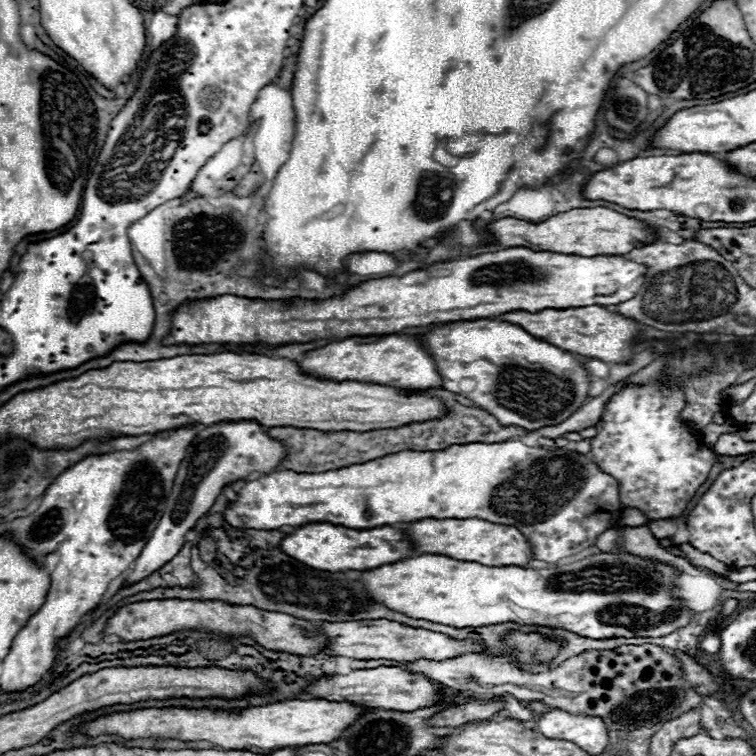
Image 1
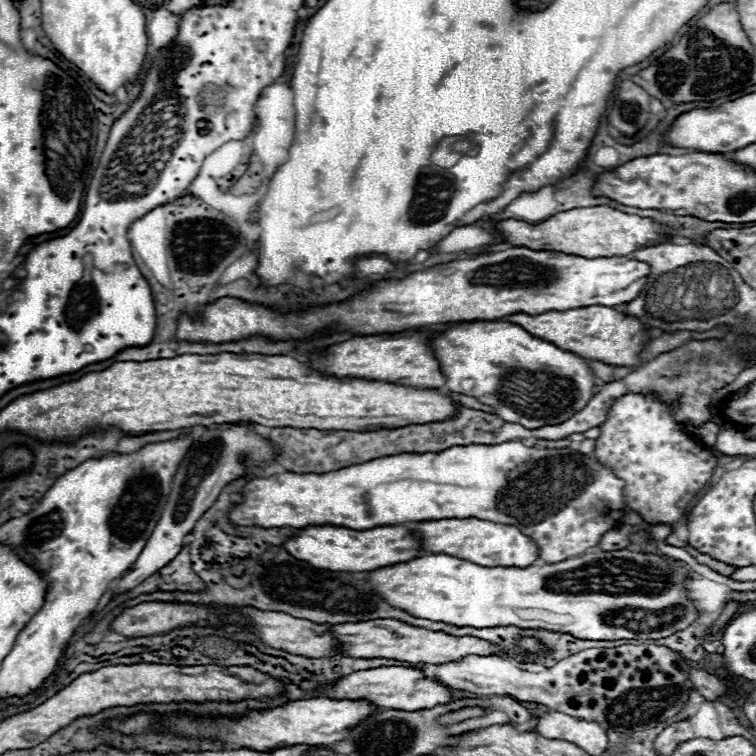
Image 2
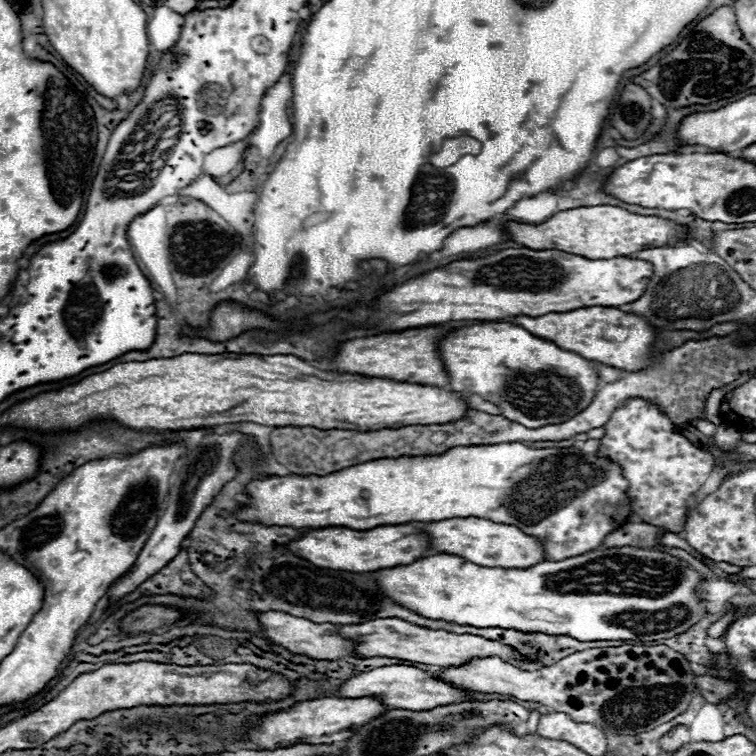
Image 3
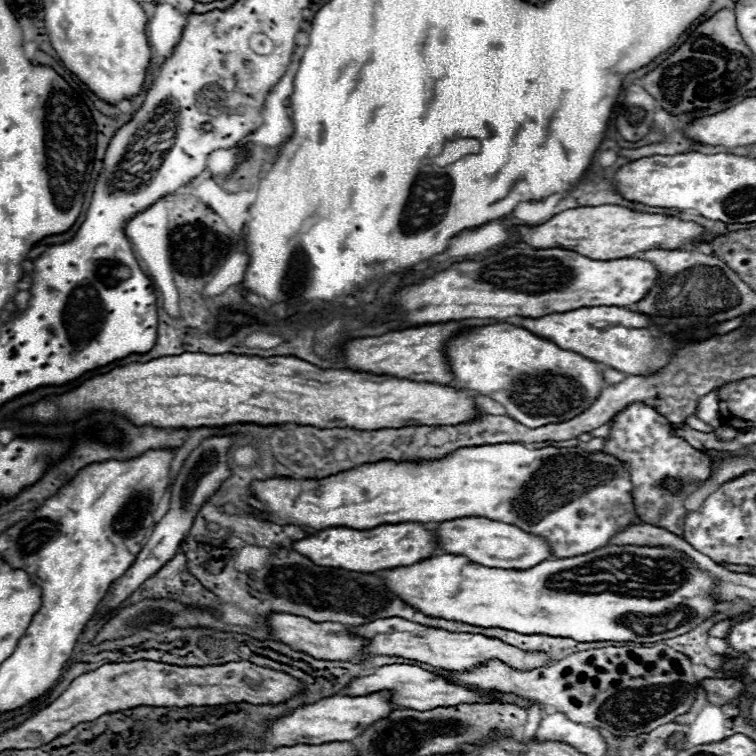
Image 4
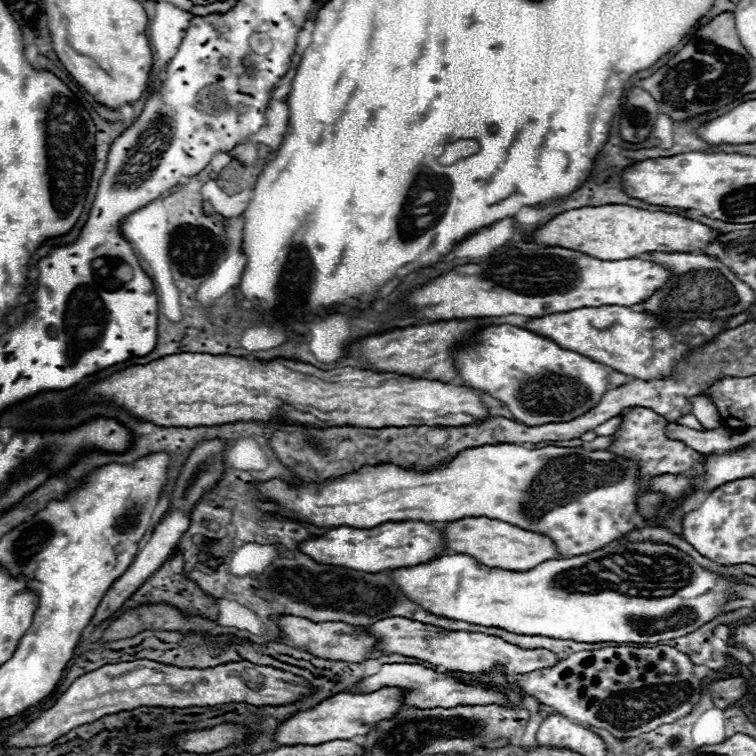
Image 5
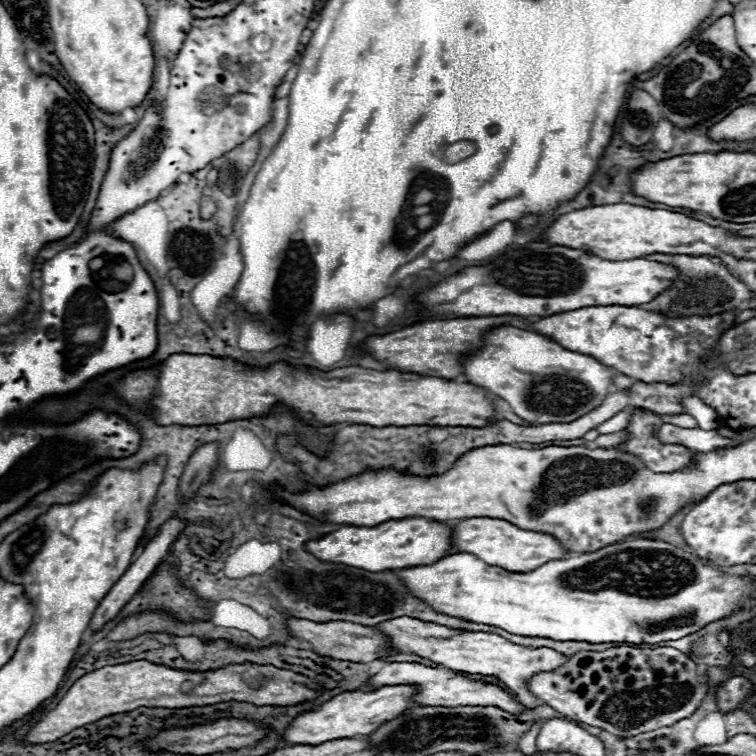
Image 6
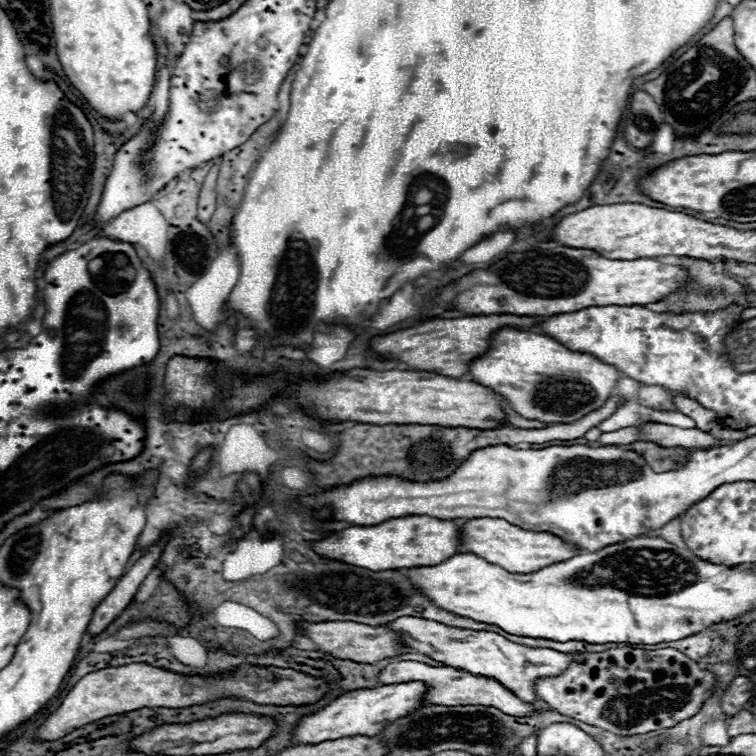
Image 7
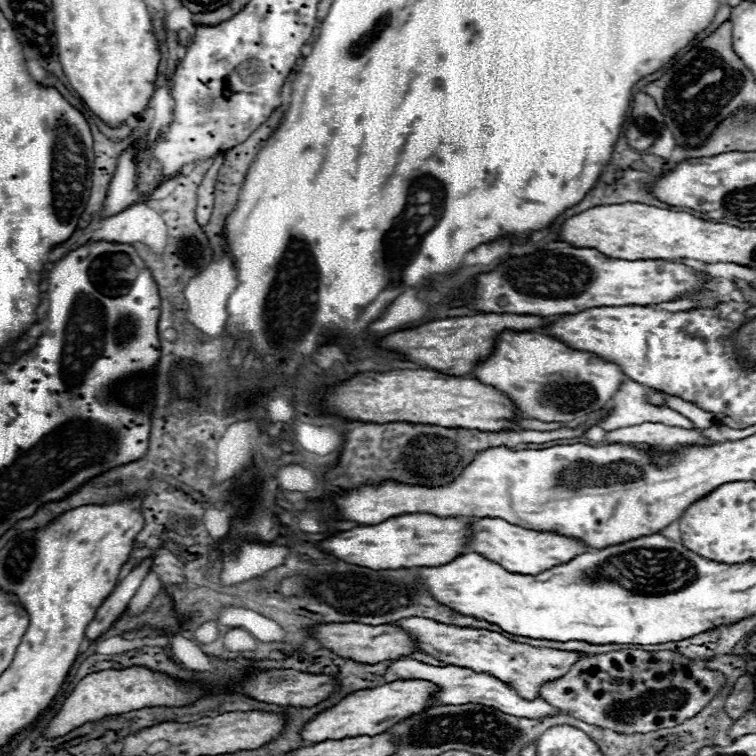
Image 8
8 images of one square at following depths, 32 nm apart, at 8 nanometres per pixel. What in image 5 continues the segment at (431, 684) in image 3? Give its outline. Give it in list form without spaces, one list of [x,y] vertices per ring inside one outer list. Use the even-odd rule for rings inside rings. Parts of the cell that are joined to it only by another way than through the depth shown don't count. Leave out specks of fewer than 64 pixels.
[[[384,664],[376,674],[360,680],[358,684],[354,684],[354,688],[350,692],[354,694],[368,694],[368,692],[376,692],[380,688],[386,686],[394,686],[394,688],[404,688],[404,704],[410,708],[452,708],[452,706],[460,706],[460,704],[502,704],[502,706],[510,706],[510,702],[506,700],[506,696],[496,690],[496,688],[482,688],[480,684],[462,684],[458,678],[452,676],[452,672],[436,672],[436,670],[428,670],[422,668],[420,664]]]

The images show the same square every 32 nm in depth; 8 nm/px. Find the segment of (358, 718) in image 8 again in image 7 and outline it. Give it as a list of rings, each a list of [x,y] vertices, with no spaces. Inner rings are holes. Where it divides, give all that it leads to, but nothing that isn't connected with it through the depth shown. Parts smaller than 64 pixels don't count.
[[[408,682],[408,684],[386,684],[378,686],[372,690],[354,690],[338,696],[330,704],[326,704],[322,710],[304,716],[292,736],[300,744],[320,744],[326,740],[336,740],[336,738],[350,738],[356,734],[376,734],[376,730],[382,730],[388,722],[394,722],[396,718],[402,718],[404,714],[410,714],[412,710],[420,708],[422,694],[426,686],[422,682]]]

